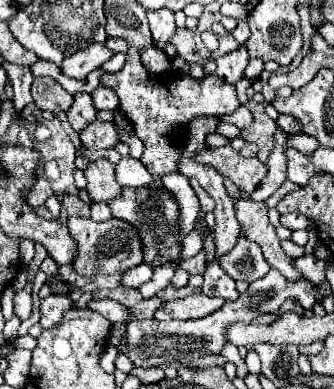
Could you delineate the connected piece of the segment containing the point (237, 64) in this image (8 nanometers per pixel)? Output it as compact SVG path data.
M241 45L239 49L227 53L227 55L221 55L215 59L217 63L217 75L227 81L227 83L237 83L243 79L245 75L245 67L249 63L249 53L245 51L245 47Z

